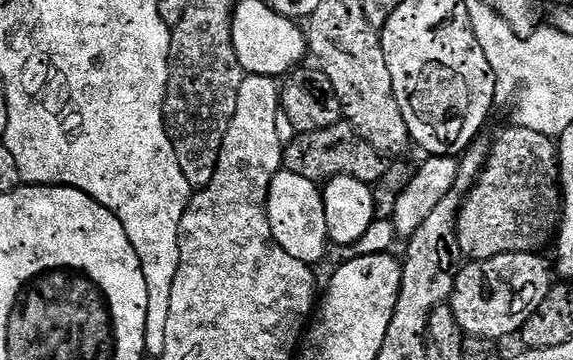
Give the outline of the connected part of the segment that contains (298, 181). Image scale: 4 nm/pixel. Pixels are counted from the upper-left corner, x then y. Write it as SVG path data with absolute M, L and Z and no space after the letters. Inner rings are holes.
M288 170L277 171L268 193L266 216L272 229L272 237L296 261L317 265L328 248L328 221L324 217L324 201L319 184L308 181Z

